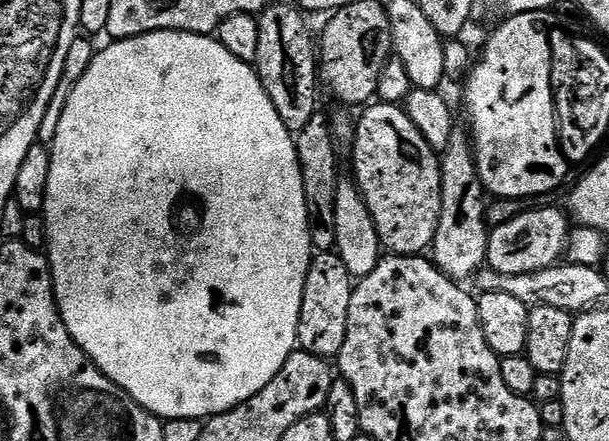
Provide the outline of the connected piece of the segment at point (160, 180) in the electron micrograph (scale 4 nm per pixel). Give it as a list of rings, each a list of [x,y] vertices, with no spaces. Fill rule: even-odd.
[[[151,31],[151,32],[150,32],[150,33],[146,33],[146,34],[145,34],[145,35],[135,35],[135,36],[134,36],[134,37],[130,37],[130,38],[129,38],[129,39],[118,39],[118,40],[115,40],[115,41],[112,41],[112,42],[109,42],[109,44],[110,44],[110,45],[109,45],[109,47],[108,47],[108,48],[106,48],[106,49],[105,49],[105,51],[100,51],[100,50],[97,50],[97,51],[96,51],[96,52],[95,52],[95,54],[93,54],[93,56],[92,56],[92,64],[91,64],[91,65],[90,65],[90,66],[89,66],[89,67],[88,67],[88,68],[87,68],[87,69],[86,69],[86,73],[85,73],[85,74],[84,74],[84,76],[83,76],[83,77],[82,77],[82,81],[78,81],[78,85],[74,85],[74,93],[70,93],[70,101],[66,101],[66,109],[62,109],[62,121],[58,121],[58,133],[54,133],[54,141],[53,141],[53,142],[52,142],[52,144],[50,144],[50,150],[51,150],[51,153],[52,153],[52,156],[51,156],[51,157],[50,157],[50,181],[46,181],[46,201],[45,201],[45,202],[44,202],[44,209],[43,209],[43,212],[42,212],[42,214],[43,214],[43,216],[44,216],[44,224],[45,224],[45,225],[46,225],[46,229],[47,229],[47,230],[48,230],[48,246],[47,246],[47,248],[46,248],[46,254],[47,254],[47,257],[48,257],[48,263],[49,263],[49,265],[50,265],[50,266],[52,266],[52,288],[54,288],[54,290],[55,290],[55,291],[56,291],[56,304],[58,304],[58,305],[59,305],[59,307],[60,307],[60,316],[62,316],[62,317],[63,317],[63,319],[64,319],[64,324],[65,324],[65,325],[66,325],[66,329],[67,329],[67,330],[68,330],[68,332],[69,332],[69,333],[70,333],[70,337],[74,337],[74,341],[75,341],[75,342],[76,342],[76,343],[77,343],[77,345],[79,345],[79,347],[80,347],[80,348],[82,348],[82,349],[83,349],[83,351],[85,351],[85,353],[86,353],[86,354],[88,354],[88,356],[89,356],[89,357],[90,357],[90,361],[94,361],[94,365],[98,365],[98,369],[99,369],[99,370],[100,370],[100,371],[101,371],[101,372],[102,372],[102,373],[103,373],[103,375],[105,375],[105,376],[106,376],[106,377],[110,377],[110,381],[114,381],[114,385],[118,385],[118,386],[119,386],[119,387],[121,387],[121,388],[122,388],[122,390],[124,390],[124,392],[125,392],[125,393],[126,393],[126,394],[128,394],[128,395],[129,395],[129,397],[131,397],[131,399],[133,399],[133,401],[135,401],[135,402],[136,402],[136,403],[137,403],[137,404],[138,404],[138,405],[139,405],[139,406],[140,406],[140,407],[145,407],[145,409],[147,409],[147,410],[148,410],[148,411],[149,411],[149,413],[151,413],[151,414],[152,414],[152,415],[154,415],[154,416],[157,416],[157,417],[159,417],[159,418],[160,418],[160,419],[161,419],[161,420],[166,420],[166,419],[203,419],[203,420],[207,420],[207,419],[208,419],[208,418],[209,418],[209,417],[211,417],[211,416],[214,416],[214,415],[221,415],[221,413],[222,413],[222,412],[223,412],[223,411],[229,411],[229,410],[230,410],[230,408],[231,408],[231,407],[236,407],[236,406],[238,406],[238,405],[239,405],[239,404],[240,404],[240,403],[244,403],[244,402],[245,402],[245,401],[246,401],[246,400],[247,400],[247,399],[249,399],[249,398],[250,398],[250,397],[254,397],[254,393],[258,393],[258,392],[259,392],[259,391],[260,391],[260,390],[261,390],[261,389],[263,389],[263,388],[264,388],[264,386],[265,386],[265,385],[266,385],[266,384],[267,384],[267,383],[269,383],[269,381],[270,381],[270,380],[272,380],[272,378],[274,378],[274,377],[275,377],[275,375],[276,375],[276,374],[277,374],[277,373],[278,373],[278,369],[282,369],[282,365],[286,365],[286,357],[290,357],[290,353],[291,353],[291,352],[292,352],[292,351],[295,351],[295,350],[297,350],[297,347],[298,347],[298,344],[297,344],[297,342],[296,342],[296,334],[297,334],[297,333],[298,333],[298,321],[299,321],[299,320],[300,320],[300,314],[301,314],[301,313],[302,313],[302,293],[303,293],[303,292],[304,292],[304,286],[305,286],[305,285],[306,285],[306,273],[307,273],[307,272],[308,272],[308,270],[309,270],[309,269],[310,269],[310,265],[311,265],[311,264],[312,264],[312,260],[313,260],[313,258],[314,258],[314,248],[313,248],[313,246],[312,246],[312,238],[311,238],[311,237],[310,237],[310,229],[311,229],[311,228],[312,228],[312,226],[310,226],[310,224],[308,224],[308,210],[307,210],[307,209],[306,209],[306,193],[305,193],[305,192],[304,192],[304,190],[303,190],[303,189],[302,189],[302,173],[301,173],[301,172],[300,172],[300,162],[299,162],[299,161],[298,161],[298,153],[297,153],[297,152],[296,152],[296,141],[295,141],[295,138],[294,138],[294,135],[293,135],[293,132],[291,132],[291,131],[289,131],[289,130],[288,130],[288,127],[287,127],[287,126],[286,126],[286,125],[285,125],[285,124],[284,124],[284,122],[283,122],[283,121],[282,121],[282,117],[281,117],[281,116],[280,116],[280,114],[279,114],[279,113],[278,113],[278,109],[274,109],[274,101],[270,101],[270,97],[269,97],[269,96],[268,96],[268,94],[267,94],[267,93],[266,93],[266,89],[265,89],[265,88],[264,88],[264,86],[263,86],[263,85],[262,85],[262,81],[261,81],[261,80],[260,80],[260,76],[259,76],[259,75],[257,75],[257,73],[256,73],[256,69],[255,69],[255,66],[253,66],[253,64],[251,64],[251,63],[243,63],[243,62],[242,62],[242,61],[238,61],[238,57],[234,57],[234,53],[230,53],[230,49],[226,49],[226,48],[225,48],[225,47],[223,47],[223,45],[221,45],[221,43],[220,43],[220,40],[219,40],[219,39],[217,39],[217,38],[215,38],[215,37],[213,37],[213,36],[212,36],[212,35],[195,35],[195,34],[194,34],[194,33],[190,33],[190,32],[189,32],[189,31]]]

